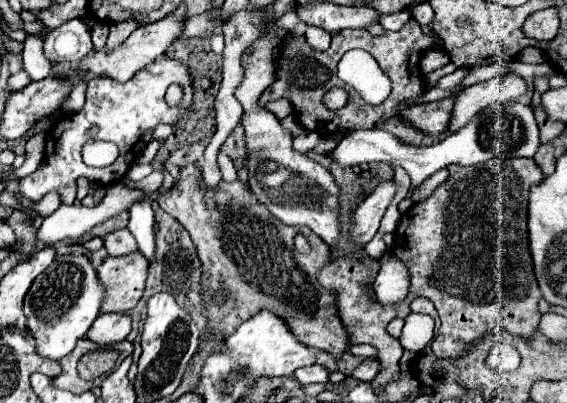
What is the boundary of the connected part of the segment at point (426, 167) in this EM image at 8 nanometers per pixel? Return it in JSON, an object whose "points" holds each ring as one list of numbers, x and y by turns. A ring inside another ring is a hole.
{"points":[[512,102,506,106,492,106,476,114,464,128,454,132,452,136,444,138,438,144,432,146,412,146,402,142,398,136,386,132,386,130,358,130,352,134,346,134,342,142,328,154,332,162,340,164,342,168,352,168,358,164,372,164,372,162,390,162,400,164,411,179,413,191,422,180,432,176,434,172,446,168,448,164,462,164,472,166,478,162,486,162,494,156,500,158,532,158,540,146,538,140,538,124,532,114,532,108,520,102]]}

